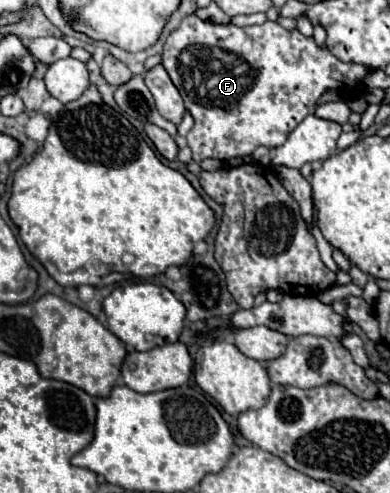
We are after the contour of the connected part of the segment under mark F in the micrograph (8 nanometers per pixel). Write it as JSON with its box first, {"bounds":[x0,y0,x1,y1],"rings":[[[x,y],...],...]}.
{"bounds":[163,16,369,162],"rings":[[[187,16],[181,26],[169,34],[163,48],[163,66],[195,118],[195,128],[187,134],[187,146],[195,162],[205,158],[229,160],[235,156],[249,156],[257,146],[281,146],[295,126],[315,112],[315,104],[323,92],[339,90],[341,94],[359,94],[369,74],[369,66],[341,62],[325,46],[317,46],[313,38],[303,36],[297,28],[285,30],[269,20],[261,26],[239,28],[201,20],[199,16]]]}

